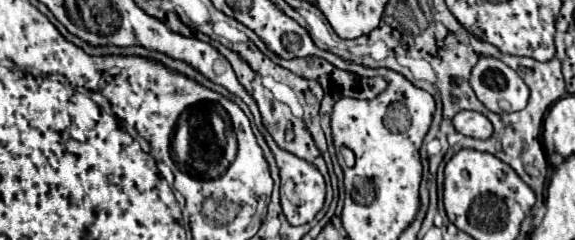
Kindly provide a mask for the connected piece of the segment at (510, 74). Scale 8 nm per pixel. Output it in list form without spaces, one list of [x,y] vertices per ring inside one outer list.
[[[481,57],[471,71],[469,83],[477,99],[493,113],[521,111],[529,99],[525,81],[495,57]]]

